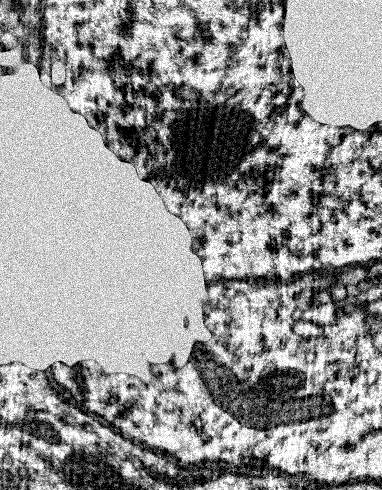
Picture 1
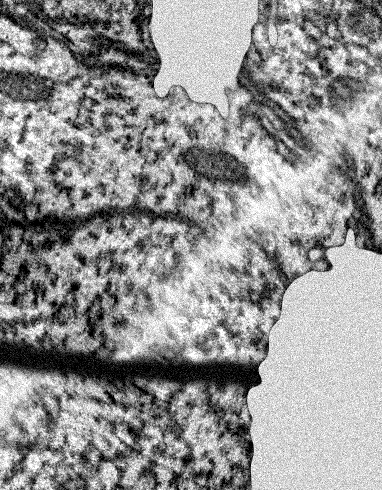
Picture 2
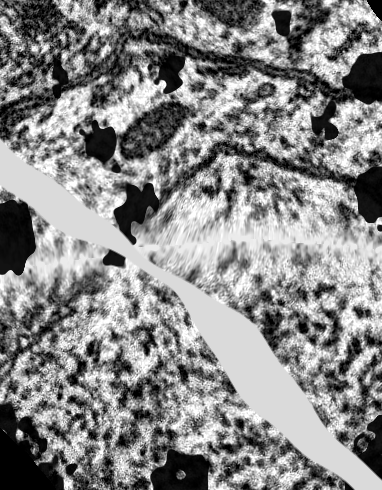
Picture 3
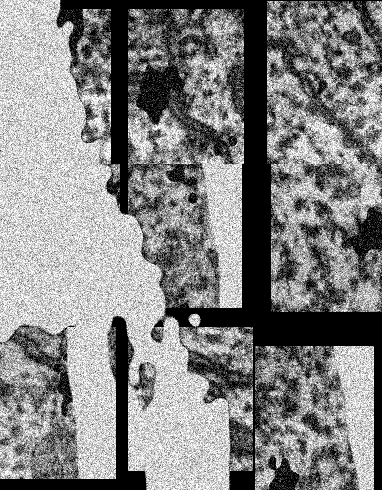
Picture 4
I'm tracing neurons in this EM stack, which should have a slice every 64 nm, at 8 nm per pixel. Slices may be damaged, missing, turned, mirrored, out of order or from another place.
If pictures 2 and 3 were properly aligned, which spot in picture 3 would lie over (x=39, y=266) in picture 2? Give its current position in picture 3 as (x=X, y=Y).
(x=78, y=345)

